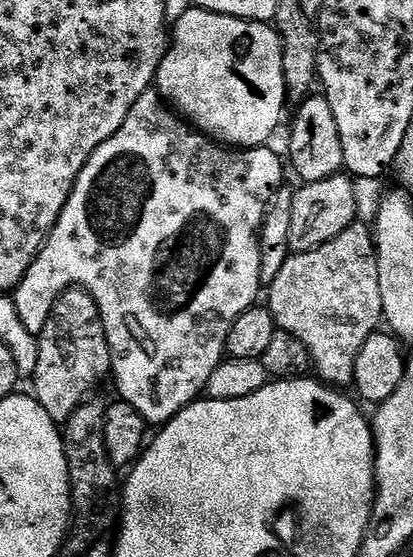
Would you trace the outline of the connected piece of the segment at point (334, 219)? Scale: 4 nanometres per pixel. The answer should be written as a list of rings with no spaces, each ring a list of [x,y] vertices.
[[[339,173],[324,181],[299,186],[295,190],[292,201],[292,230],[288,232],[288,245],[293,254],[299,255],[324,245],[328,241],[332,241],[332,237],[340,237],[340,233],[344,233],[344,229],[348,229],[348,225],[355,223],[359,218],[358,191],[354,188],[353,182],[355,183],[355,180],[349,174]]]

